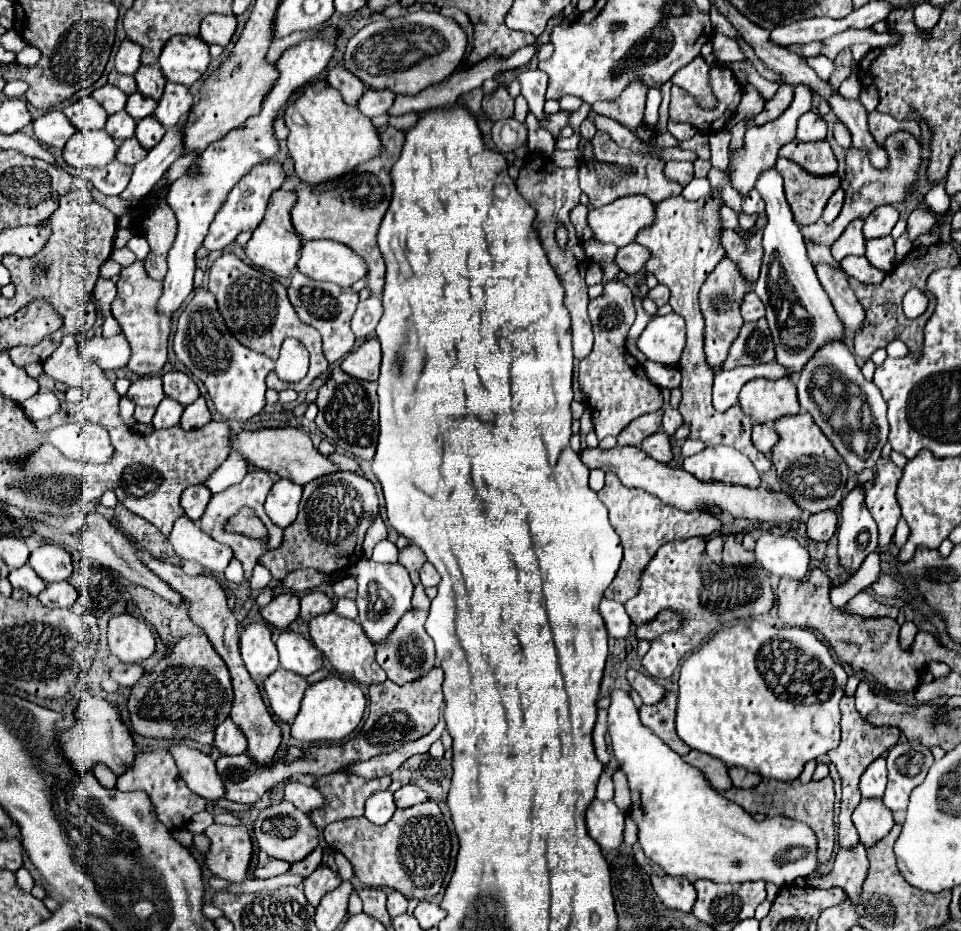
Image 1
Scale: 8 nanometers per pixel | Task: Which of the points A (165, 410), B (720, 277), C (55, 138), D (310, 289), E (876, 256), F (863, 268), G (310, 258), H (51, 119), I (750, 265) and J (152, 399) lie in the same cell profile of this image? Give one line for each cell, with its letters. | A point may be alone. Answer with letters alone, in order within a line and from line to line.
A
B
C H
D
E
F
G
I
J

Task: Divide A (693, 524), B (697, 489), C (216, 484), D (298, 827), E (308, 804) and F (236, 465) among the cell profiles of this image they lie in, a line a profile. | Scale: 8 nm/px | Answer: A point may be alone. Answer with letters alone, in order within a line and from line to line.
A
B
C F
D
E

